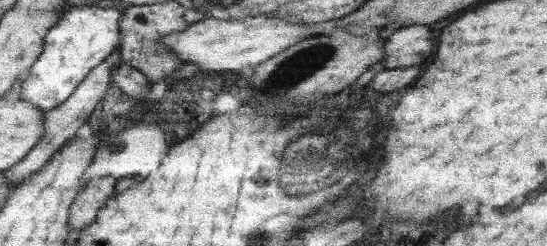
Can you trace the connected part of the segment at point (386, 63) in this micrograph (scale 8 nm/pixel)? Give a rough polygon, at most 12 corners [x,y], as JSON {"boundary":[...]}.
{"boundary":[[430,24],[387,38],[385,70],[420,65],[432,52]]}

